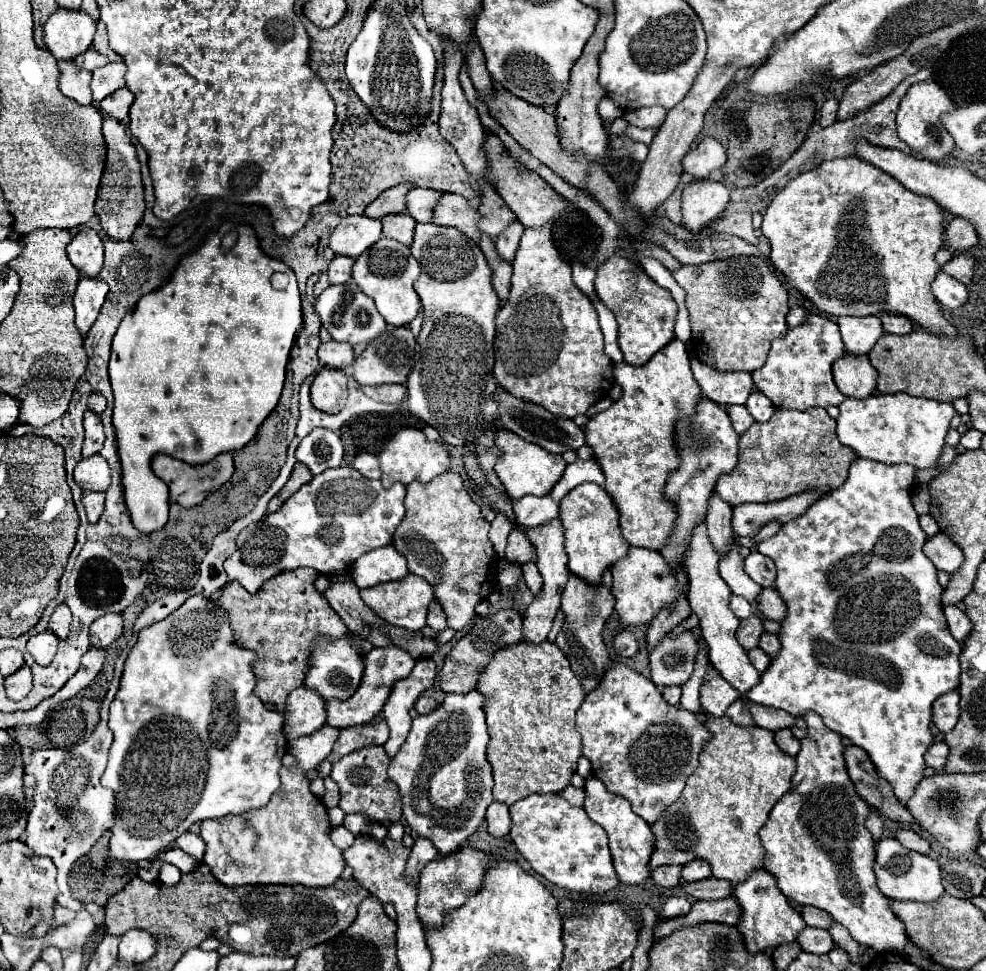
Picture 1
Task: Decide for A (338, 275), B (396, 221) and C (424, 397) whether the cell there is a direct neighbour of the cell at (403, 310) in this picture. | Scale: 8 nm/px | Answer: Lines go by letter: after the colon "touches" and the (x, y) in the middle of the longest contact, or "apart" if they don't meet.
A: touches (351, 268)
B: touches (396, 240)
C: touches (418, 277)

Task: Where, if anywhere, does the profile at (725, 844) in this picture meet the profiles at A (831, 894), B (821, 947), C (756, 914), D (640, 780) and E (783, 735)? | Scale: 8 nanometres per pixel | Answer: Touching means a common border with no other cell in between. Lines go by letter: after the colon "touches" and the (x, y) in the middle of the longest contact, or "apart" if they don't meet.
A: touches (770, 811)
B: apart
C: touches (748, 876)
D: touches (689, 776)
E: touches (780, 747)

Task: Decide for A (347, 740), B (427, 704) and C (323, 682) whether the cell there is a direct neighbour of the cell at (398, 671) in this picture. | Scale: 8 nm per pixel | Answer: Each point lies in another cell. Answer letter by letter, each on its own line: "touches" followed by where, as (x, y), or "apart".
A: touches (354, 725)
B: apart
C: touches (356, 689)

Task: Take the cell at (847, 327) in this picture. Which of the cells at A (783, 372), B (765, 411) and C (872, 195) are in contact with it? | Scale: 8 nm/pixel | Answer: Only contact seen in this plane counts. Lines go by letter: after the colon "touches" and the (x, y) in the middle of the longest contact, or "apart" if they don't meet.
A: touches (840, 334)
B: apart
C: touches (857, 316)

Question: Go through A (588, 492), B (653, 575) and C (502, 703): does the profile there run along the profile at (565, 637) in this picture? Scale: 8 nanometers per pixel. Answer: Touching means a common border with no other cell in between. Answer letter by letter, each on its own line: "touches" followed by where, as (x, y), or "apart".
A: touches (585, 580)
B: touches (614, 601)
C: touches (570, 666)

